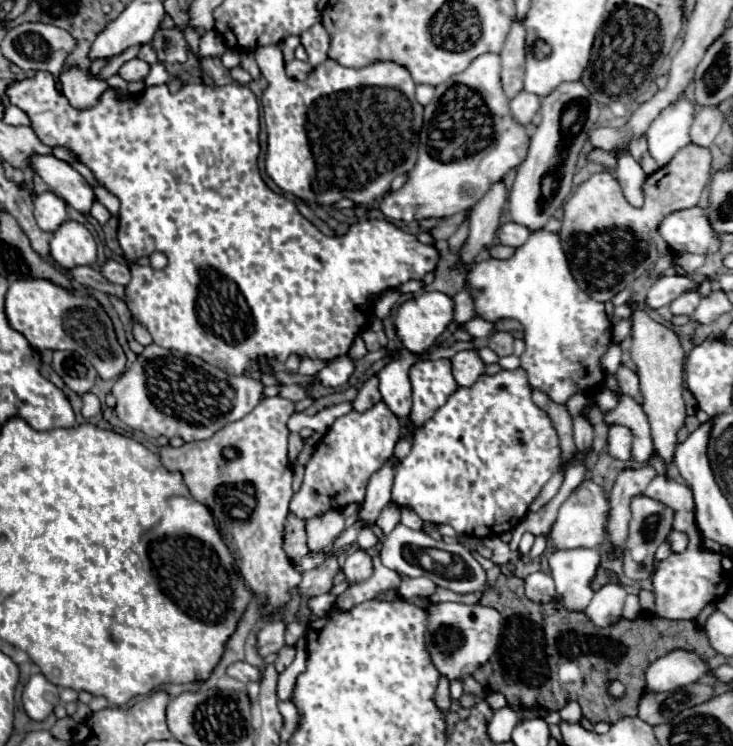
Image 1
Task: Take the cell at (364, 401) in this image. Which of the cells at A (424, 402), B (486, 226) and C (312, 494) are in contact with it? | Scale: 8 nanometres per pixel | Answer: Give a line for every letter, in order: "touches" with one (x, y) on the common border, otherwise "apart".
A: apart
B: apart
C: touches (367, 408)

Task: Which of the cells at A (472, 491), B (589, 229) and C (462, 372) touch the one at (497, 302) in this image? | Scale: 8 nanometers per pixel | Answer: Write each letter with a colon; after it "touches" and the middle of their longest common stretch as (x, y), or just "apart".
A: touches (526, 376)
B: touches (572, 273)
C: apart

